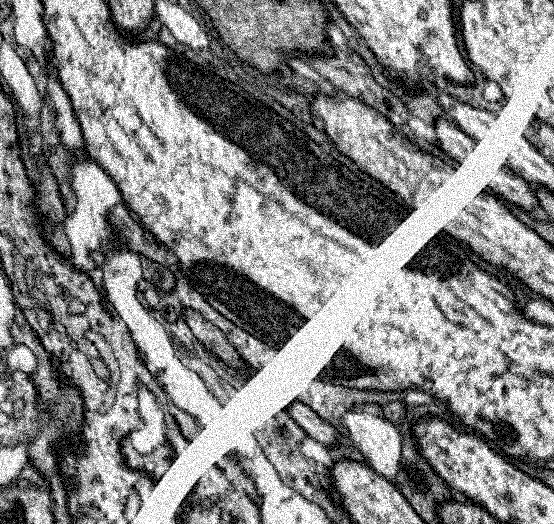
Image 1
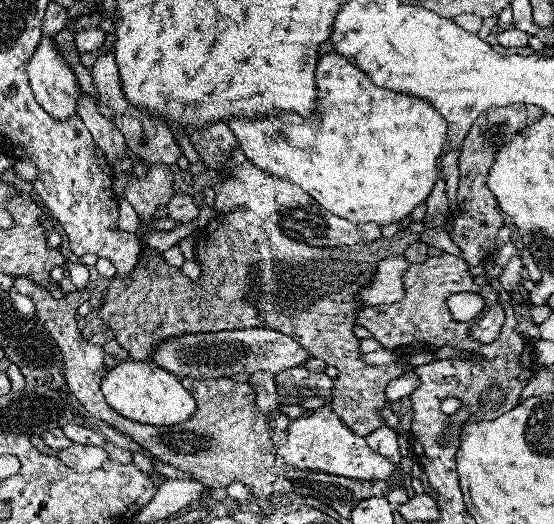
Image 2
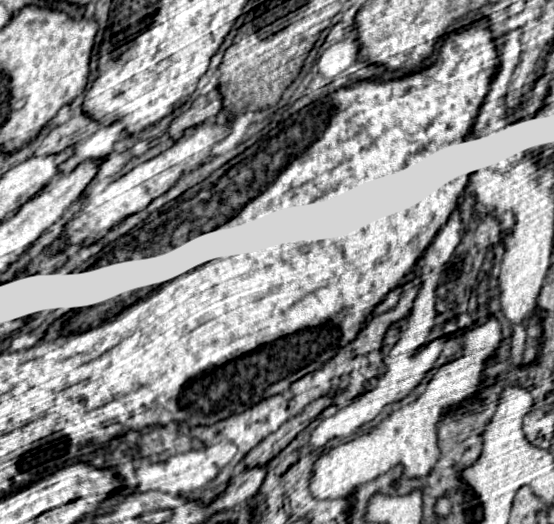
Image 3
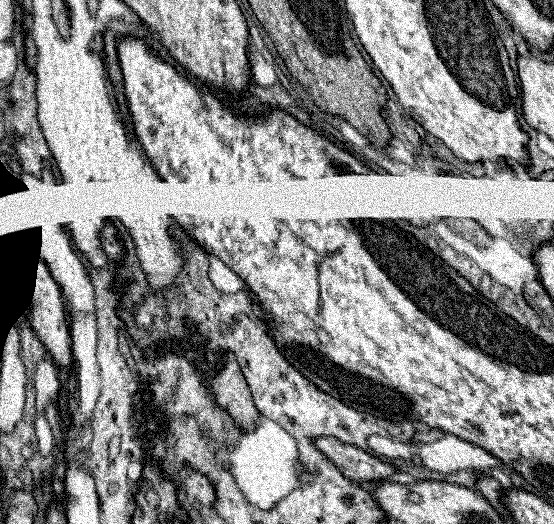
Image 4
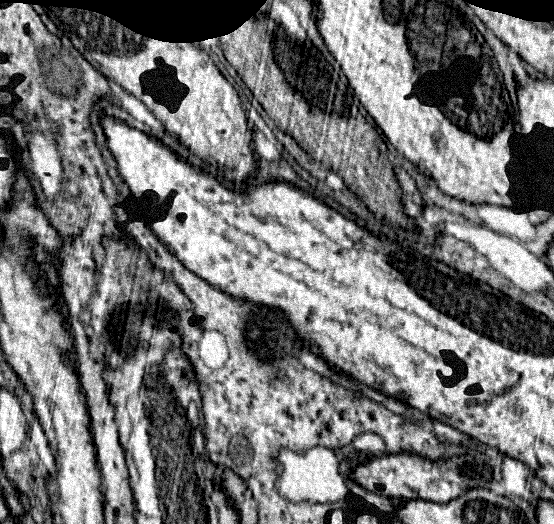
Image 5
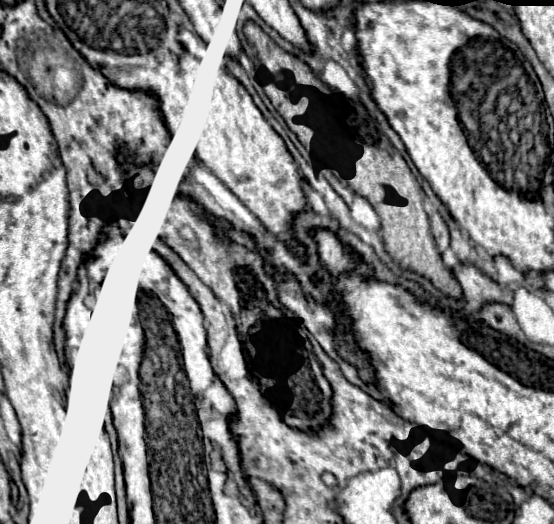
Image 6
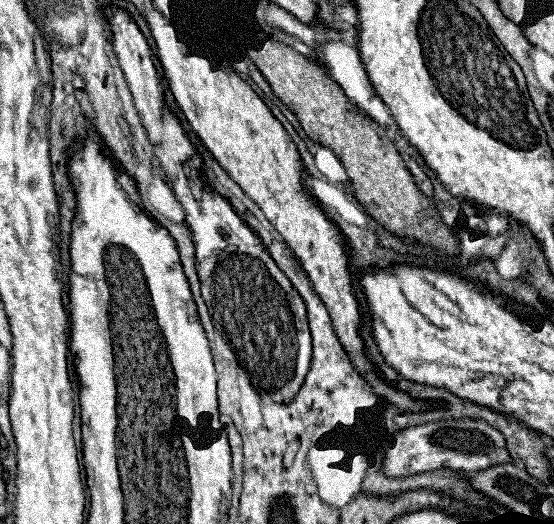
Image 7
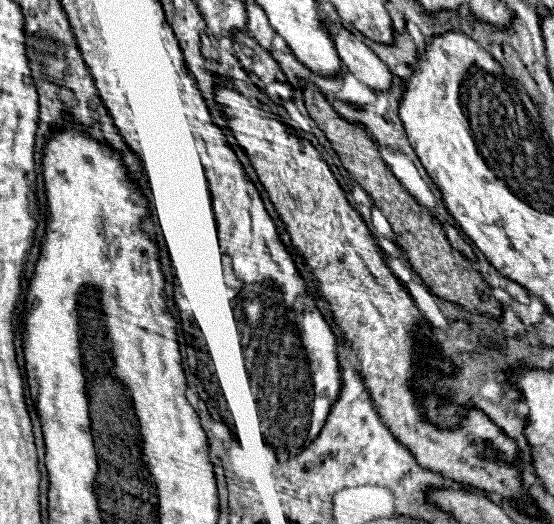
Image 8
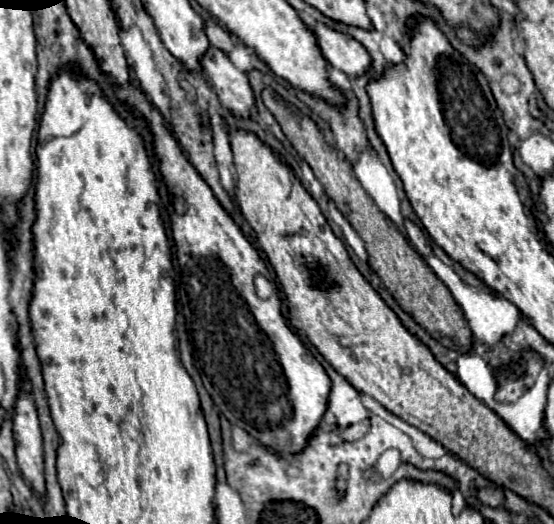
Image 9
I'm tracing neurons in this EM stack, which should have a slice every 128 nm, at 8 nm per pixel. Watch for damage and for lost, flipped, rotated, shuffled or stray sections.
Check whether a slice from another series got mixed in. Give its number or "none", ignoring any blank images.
2

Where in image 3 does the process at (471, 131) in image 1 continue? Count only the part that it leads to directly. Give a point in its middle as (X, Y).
(18, 184)

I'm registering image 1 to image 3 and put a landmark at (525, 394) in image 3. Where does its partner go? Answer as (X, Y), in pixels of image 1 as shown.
(50, 346)

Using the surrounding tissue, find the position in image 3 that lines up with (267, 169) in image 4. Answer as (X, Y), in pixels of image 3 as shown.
(325, 169)

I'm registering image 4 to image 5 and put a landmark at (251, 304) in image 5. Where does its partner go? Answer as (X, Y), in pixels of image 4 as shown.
(266, 289)

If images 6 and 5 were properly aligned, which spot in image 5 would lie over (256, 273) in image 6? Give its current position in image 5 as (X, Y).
(238, 252)

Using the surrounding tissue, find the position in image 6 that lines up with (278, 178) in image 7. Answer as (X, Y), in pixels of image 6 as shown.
(311, 230)

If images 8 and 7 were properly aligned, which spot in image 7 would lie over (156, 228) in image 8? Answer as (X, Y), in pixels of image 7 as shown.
(169, 196)

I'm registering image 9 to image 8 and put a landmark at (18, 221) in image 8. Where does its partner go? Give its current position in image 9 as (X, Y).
(21, 197)

